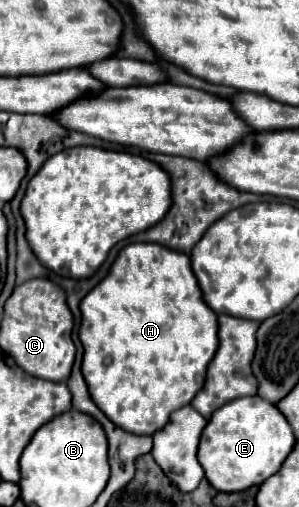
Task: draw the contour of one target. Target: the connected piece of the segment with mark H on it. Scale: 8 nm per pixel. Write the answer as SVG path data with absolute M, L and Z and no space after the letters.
M156 243L129 244L119 252L107 278L83 298L81 314L79 340L85 348L81 368L91 398L103 414L125 432L155 434L167 424L173 410L187 406L203 388L207 364L219 346L219 322L217 314L203 300L187 254Z

